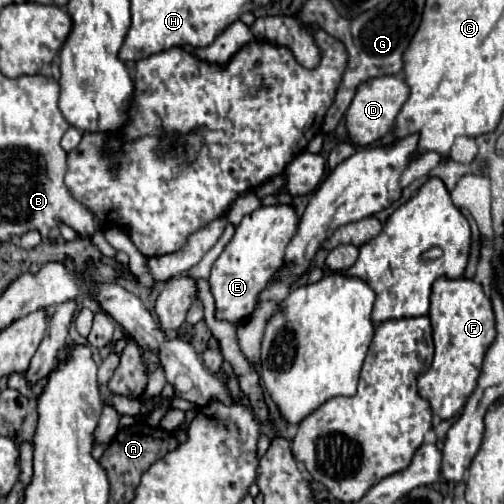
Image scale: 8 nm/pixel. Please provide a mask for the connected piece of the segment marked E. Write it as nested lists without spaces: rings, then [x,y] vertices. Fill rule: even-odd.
[[[293,204],[261,206],[243,218],[231,242],[215,260],[209,276],[211,292],[215,294],[217,304],[217,318],[239,322],[255,312],[255,308],[259,306],[261,292],[267,288],[275,272],[279,272],[285,264],[285,248],[295,236],[297,224],[299,214]]]

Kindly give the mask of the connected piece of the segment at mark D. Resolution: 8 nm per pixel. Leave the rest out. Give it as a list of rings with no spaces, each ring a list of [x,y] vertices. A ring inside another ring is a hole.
[[[379,76],[373,80],[367,80],[357,88],[357,94],[345,114],[349,138],[355,146],[369,146],[377,140],[381,140],[395,124],[395,118],[401,110],[401,106],[409,98],[409,86],[403,80],[403,76]]]

